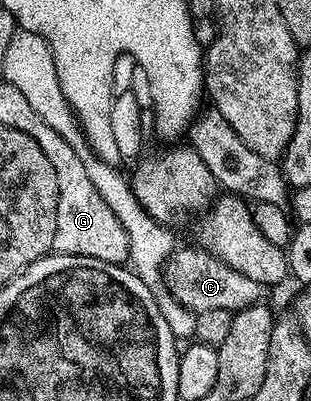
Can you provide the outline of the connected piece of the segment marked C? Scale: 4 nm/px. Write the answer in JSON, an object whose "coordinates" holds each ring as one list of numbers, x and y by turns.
{"coordinates":[[202,246,184,249,181,247,174,251,163,267,163,282,173,298,195,314,213,309,223,309,235,314,246,307,259,305,265,299,265,294,268,294,266,286,249,279,242,272,237,272]]}

